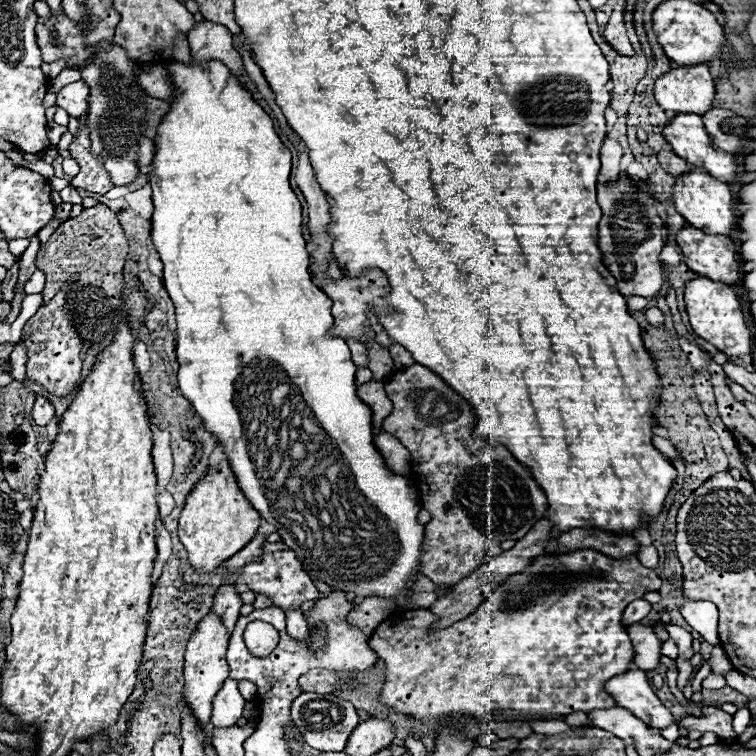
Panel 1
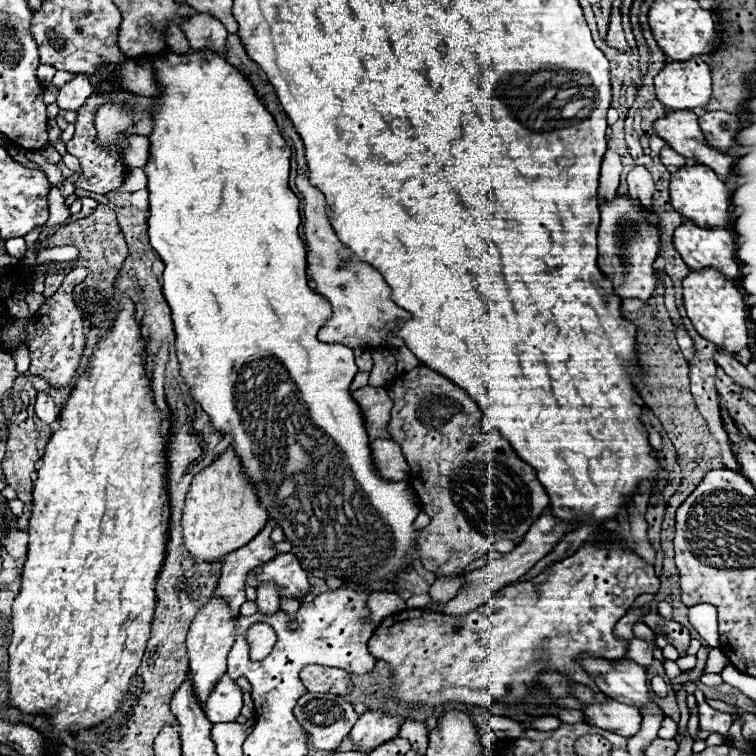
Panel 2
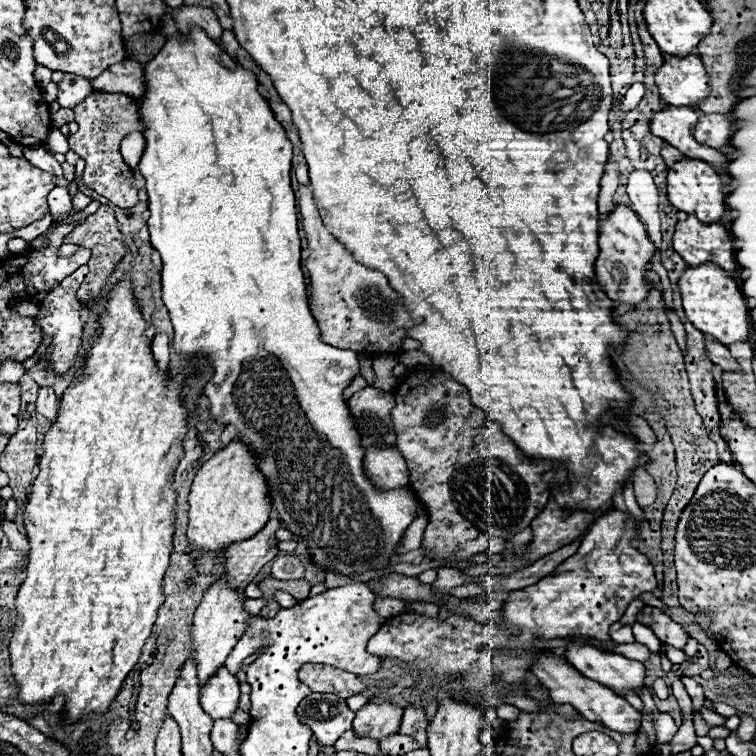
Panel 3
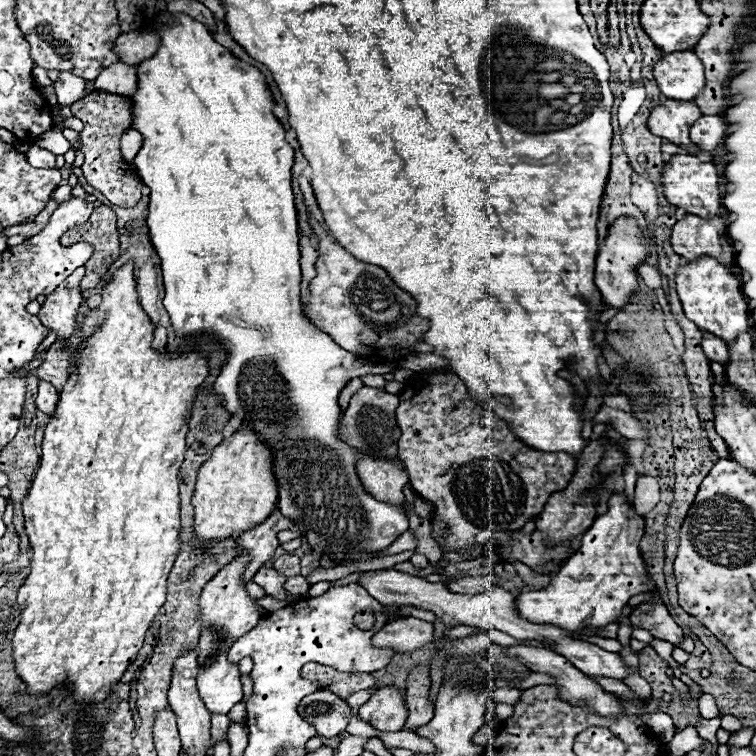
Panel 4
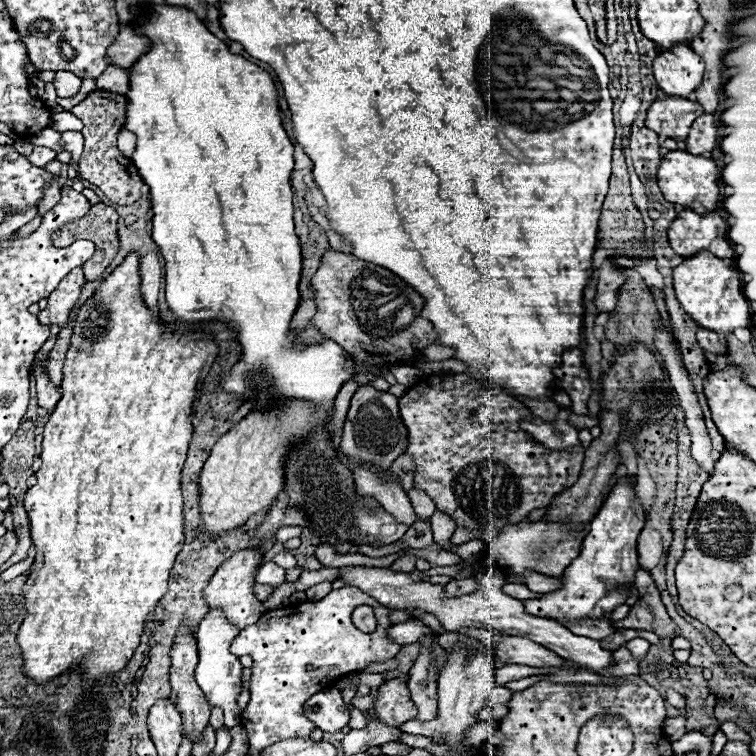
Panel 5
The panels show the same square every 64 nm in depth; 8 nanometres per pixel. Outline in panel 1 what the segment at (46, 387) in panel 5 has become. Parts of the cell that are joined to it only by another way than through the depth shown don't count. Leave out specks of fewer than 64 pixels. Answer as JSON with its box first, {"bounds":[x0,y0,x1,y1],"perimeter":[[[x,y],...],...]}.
{"bounds":[32,396,54,426],"perimeter":[[[38,396],[36,398],[36,404],[34,404],[34,410],[32,410],[32,416],[36,420],[38,426],[46,426],[52,418],[54,418],[54,406],[50,404],[50,400],[46,400],[44,396]]]}

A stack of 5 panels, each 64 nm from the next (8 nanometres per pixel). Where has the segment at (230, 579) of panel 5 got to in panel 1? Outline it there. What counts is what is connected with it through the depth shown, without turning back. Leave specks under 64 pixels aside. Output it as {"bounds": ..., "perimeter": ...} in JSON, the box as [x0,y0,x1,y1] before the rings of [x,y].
{"bounds":[184,610,230,740],"perimeter":[[[212,610],[198,622],[196,630],[192,632],[190,640],[188,640],[188,648],[186,648],[186,662],[184,662],[184,700],[186,704],[192,708],[194,716],[198,718],[198,722],[202,724],[202,728],[206,728],[208,740],[212,738],[212,728],[210,726],[210,702],[216,694],[216,690],[222,688],[222,682],[228,678],[228,664],[226,664],[226,650],[230,644],[230,636],[226,626],[222,624],[222,618],[218,618],[218,614],[212,614]]]}

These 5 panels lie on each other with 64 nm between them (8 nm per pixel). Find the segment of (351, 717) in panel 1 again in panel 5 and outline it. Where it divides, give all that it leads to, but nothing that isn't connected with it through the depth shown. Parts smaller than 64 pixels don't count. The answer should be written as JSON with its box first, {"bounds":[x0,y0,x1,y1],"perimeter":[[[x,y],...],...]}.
{"bounds":[304,688,350,732],"perimeter":[[[336,688],[330,690],[322,690],[318,694],[314,694],[314,698],[310,698],[304,706],[304,714],[324,732],[338,732],[342,730],[350,716],[346,710],[346,702],[342,700],[342,694]]]}

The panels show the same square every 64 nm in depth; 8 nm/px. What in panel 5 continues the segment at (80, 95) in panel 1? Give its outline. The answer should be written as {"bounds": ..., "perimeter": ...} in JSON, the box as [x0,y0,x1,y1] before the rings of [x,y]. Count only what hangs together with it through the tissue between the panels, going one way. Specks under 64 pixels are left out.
{"bounds":[54,70,80,98],"perimeter":[[[60,70],[56,72],[56,78],[54,78],[54,86],[56,86],[56,92],[60,98],[68,98],[68,96],[74,96],[78,90],[80,90],[80,78],[66,72],[66,70]]]}

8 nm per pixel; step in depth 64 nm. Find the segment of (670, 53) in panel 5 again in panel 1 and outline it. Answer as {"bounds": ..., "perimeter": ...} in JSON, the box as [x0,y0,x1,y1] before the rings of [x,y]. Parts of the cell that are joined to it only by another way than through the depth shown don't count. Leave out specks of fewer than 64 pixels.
{"bounds":[654,64,714,114],"perimeter":[[[706,64],[674,66],[656,80],[654,96],[664,110],[704,114],[712,108],[714,78]]]}

